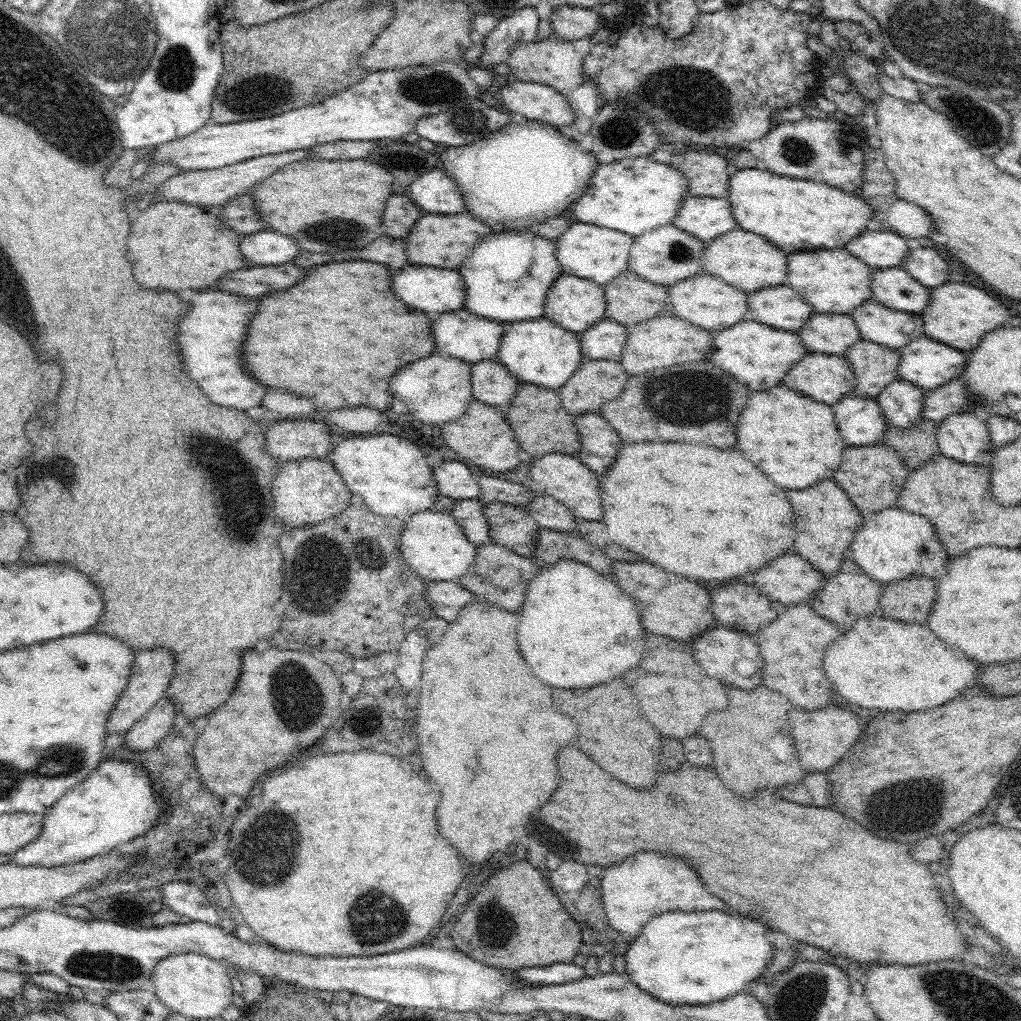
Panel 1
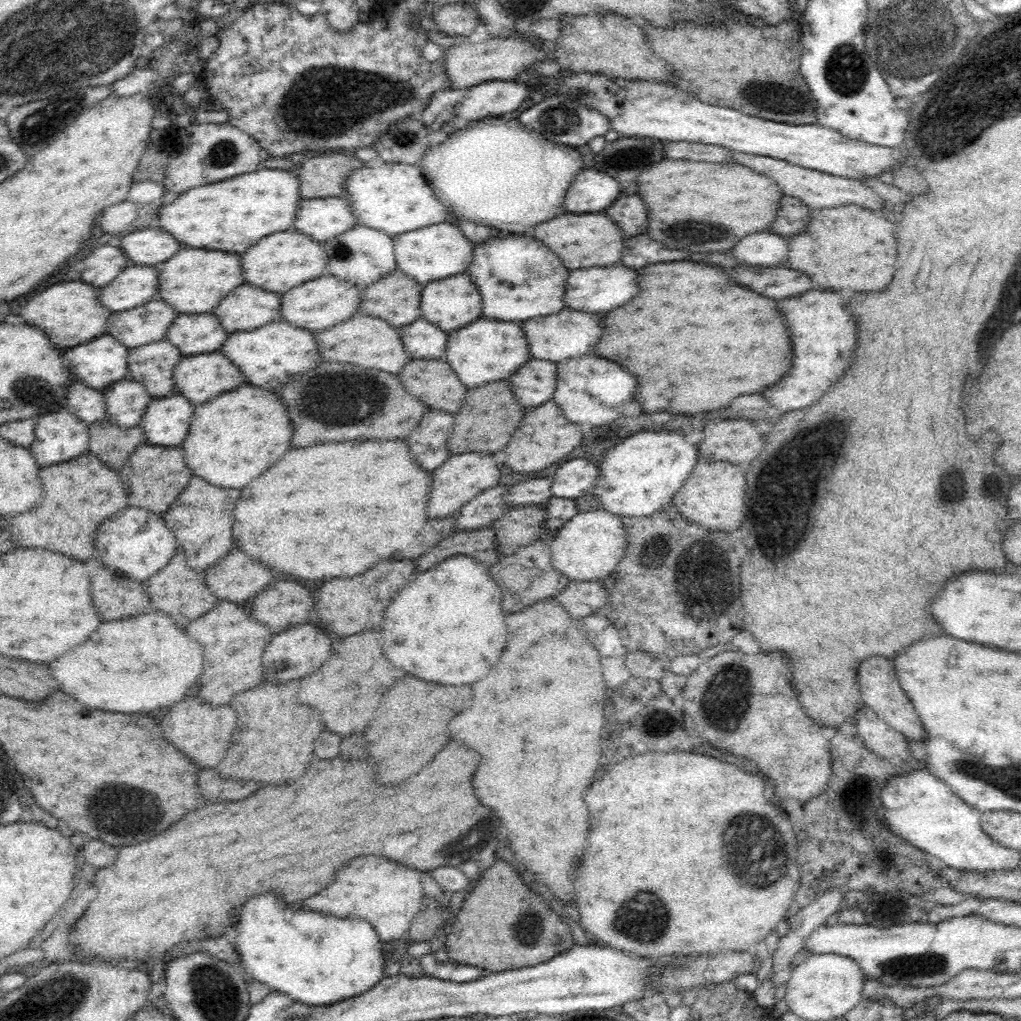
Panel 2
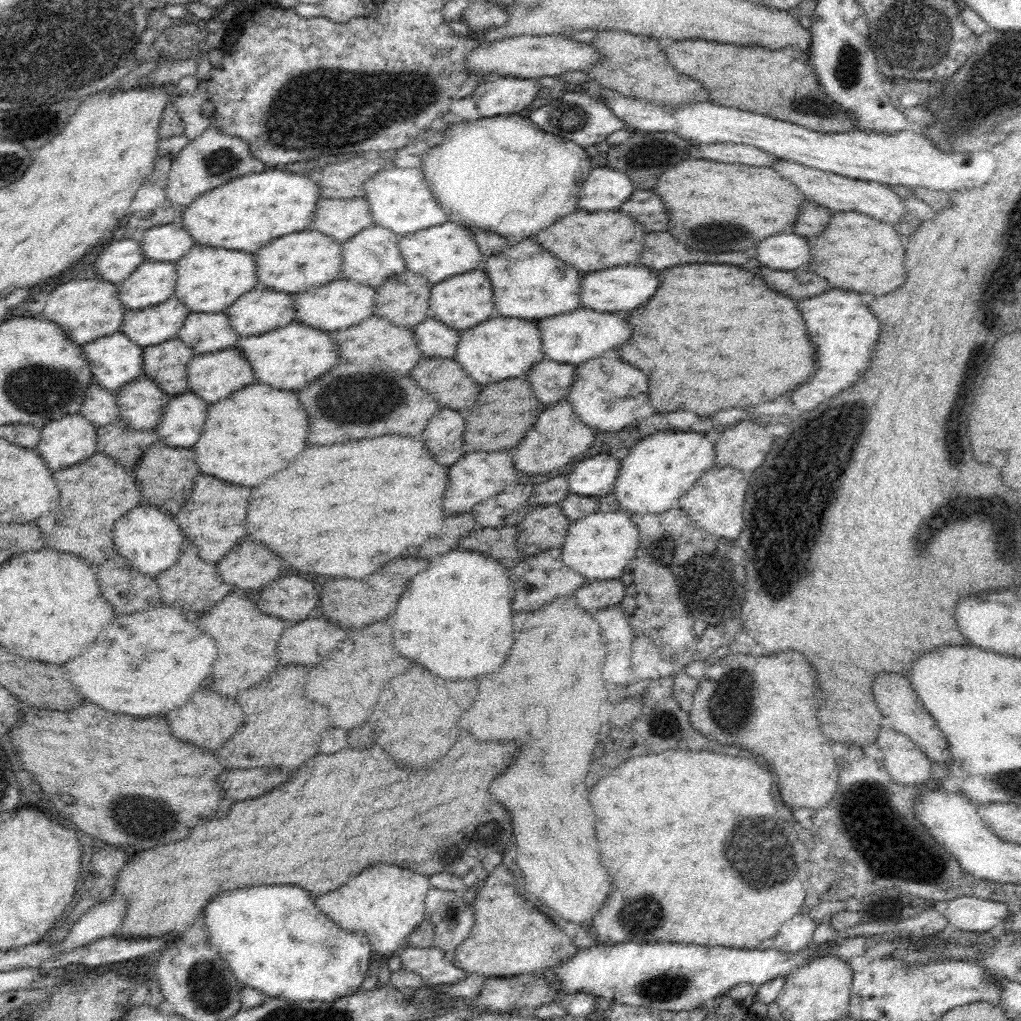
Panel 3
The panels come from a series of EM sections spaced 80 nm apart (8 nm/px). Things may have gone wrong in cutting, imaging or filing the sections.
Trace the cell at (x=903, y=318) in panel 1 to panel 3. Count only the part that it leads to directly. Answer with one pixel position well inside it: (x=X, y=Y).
(x=162, y=322)

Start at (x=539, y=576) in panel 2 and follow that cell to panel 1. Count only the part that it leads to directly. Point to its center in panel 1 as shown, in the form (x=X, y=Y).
(x=498, y=577)

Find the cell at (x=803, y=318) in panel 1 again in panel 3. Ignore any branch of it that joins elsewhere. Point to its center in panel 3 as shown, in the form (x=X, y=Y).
(x=260, y=310)

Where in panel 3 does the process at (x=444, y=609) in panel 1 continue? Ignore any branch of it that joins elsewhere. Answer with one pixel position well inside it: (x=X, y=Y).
(x=596, y=595)

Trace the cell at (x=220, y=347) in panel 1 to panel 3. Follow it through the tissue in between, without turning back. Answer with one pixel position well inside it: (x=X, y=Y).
(x=845, y=331)

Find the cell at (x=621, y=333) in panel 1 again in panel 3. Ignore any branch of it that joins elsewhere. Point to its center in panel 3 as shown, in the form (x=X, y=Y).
(x=435, y=339)

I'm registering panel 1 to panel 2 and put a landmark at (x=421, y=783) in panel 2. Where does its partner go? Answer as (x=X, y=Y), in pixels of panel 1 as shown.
(x=599, y=783)

